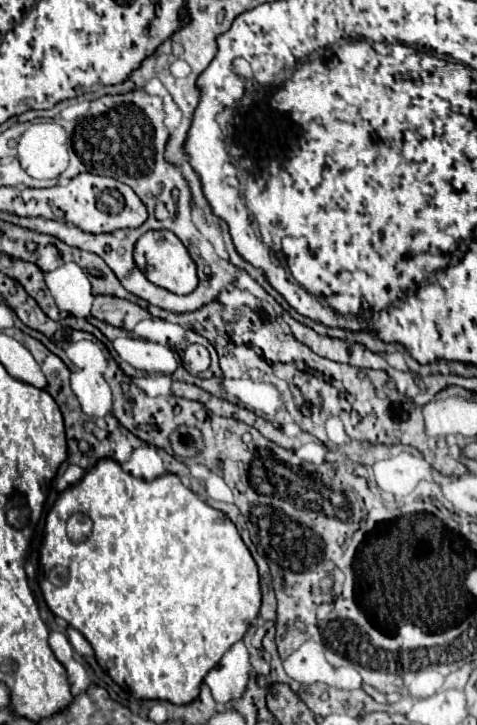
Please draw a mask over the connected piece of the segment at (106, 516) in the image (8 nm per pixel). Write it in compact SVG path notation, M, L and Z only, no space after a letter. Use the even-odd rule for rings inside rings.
M100 459L92 469L88 469L82 475L82 479L76 485L70 485L66 491L62 491L60 497L56 499L56 503L52 505L52 509L48 511L46 523L44 523L44 543L42 543L40 555L42 555L42 571L44 571L40 589L42 589L42 597L44 597L46 605L50 607L50 611L54 615L62 617L66 623L70 623L74 629L78 629L90 641L90 645L94 647L98 665L118 685L126 685L136 699L164 699L164 701L170 701L176 705L194 701L200 693L200 683L206 677L206 673L214 665L218 665L222 655L236 641L240 641L244 637L250 623L254 621L254 617L260 611L260 597L262 595L260 595L258 567L256 567L256 561L252 559L248 547L244 545L238 529L222 511L218 511L218 509L210 507L206 501L202 501L194 491L190 491L172 473L164 473L152 481L146 481L146 479L138 479L138 477L132 477L130 473L122 471L120 463L116 463L114 459ZM76 511L86 513L94 521L94 531L84 543L72 543L66 537L66 521Z

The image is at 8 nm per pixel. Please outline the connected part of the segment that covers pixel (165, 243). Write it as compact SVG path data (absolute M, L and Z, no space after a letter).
M148 231L148 233L144 233L136 243L134 259L136 259L136 265L148 277L148 281L152 281L154 285L164 287L176 295L188 295L198 287L196 263L192 261L184 243L172 231Z

